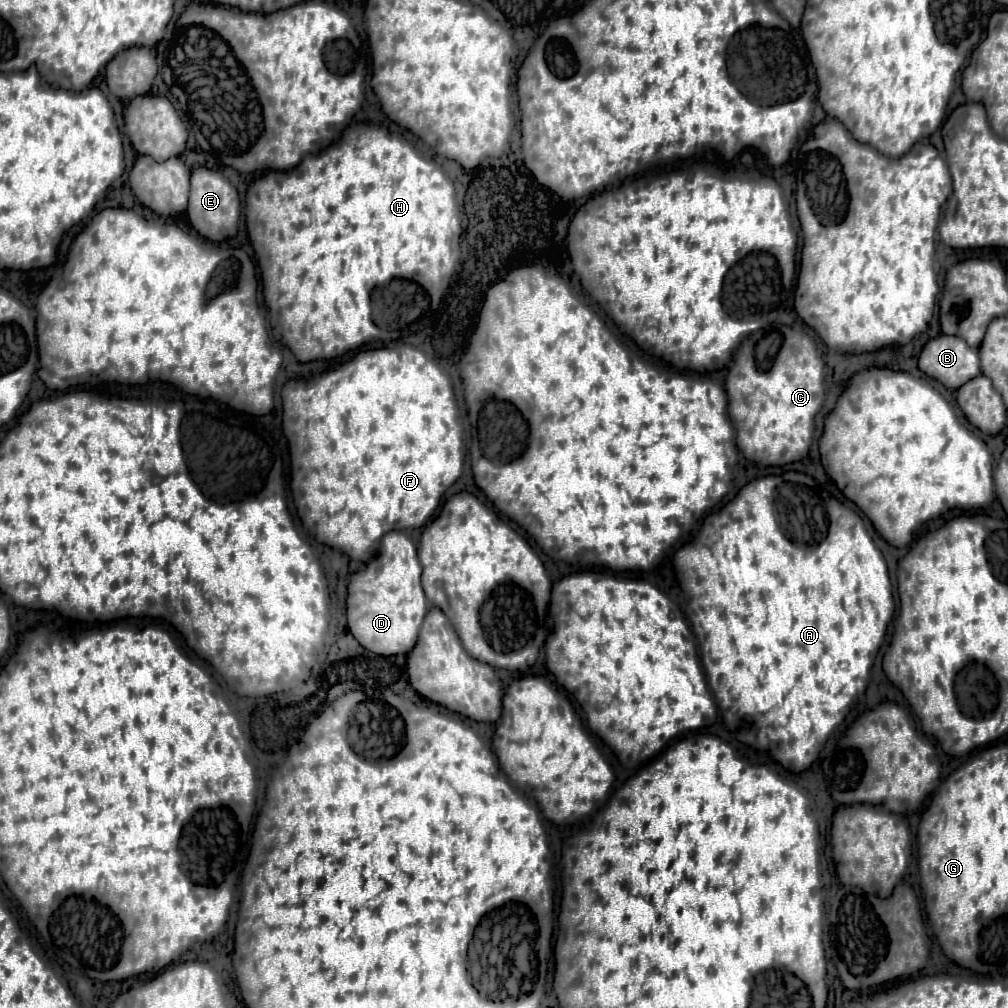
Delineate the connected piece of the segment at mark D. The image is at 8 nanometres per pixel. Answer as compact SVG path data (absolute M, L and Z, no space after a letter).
M392 530L380 540L378 556L348 576L346 622L354 638L370 652L380 656L406 654L414 648L422 620L428 612L420 584L422 566L414 542L400 530Z

